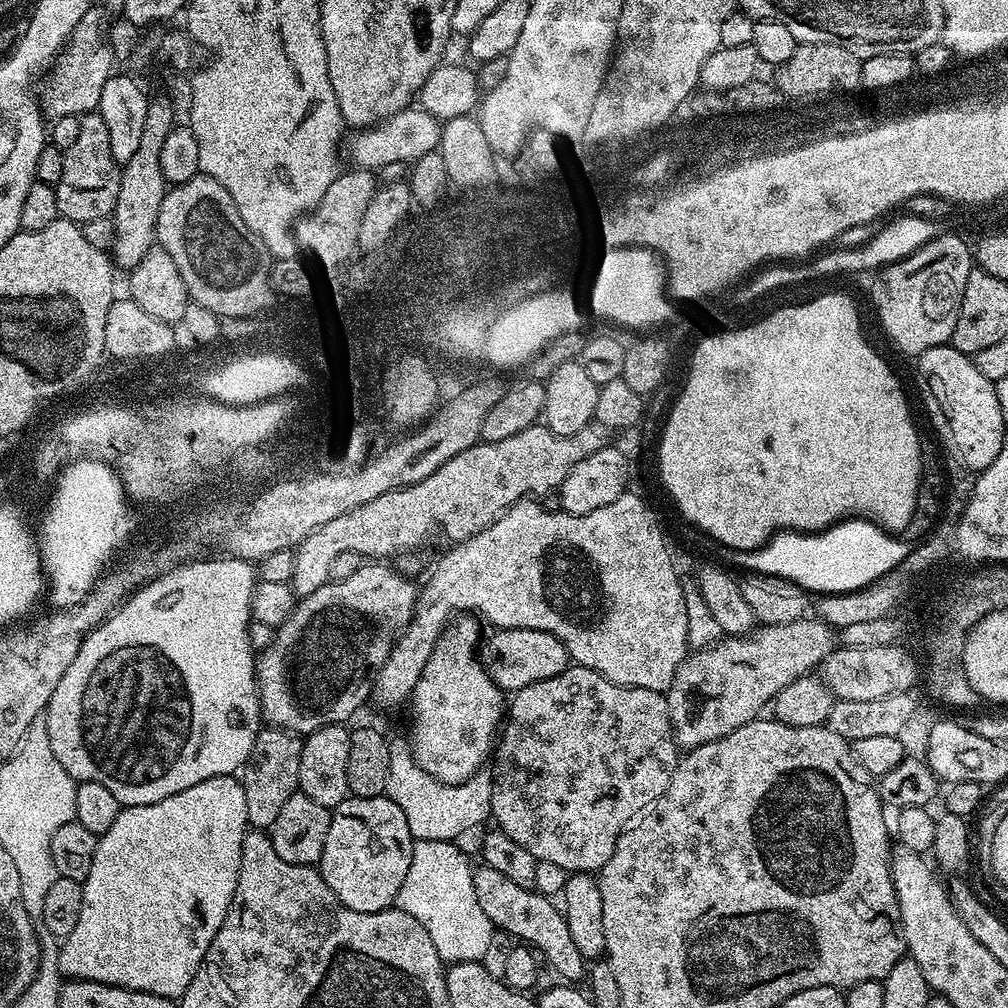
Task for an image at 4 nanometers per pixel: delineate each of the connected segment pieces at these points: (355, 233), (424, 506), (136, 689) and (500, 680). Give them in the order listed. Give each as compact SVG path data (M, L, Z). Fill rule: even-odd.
M353 167L351 171L341 171L334 182L330 182L330 190L326 190L326 194L322 196L322 202L298 224L299 251L309 252L324 270L336 261L343 264L344 256L352 252L353 244L360 243L362 216L378 189L375 171L357 167Z
M537 422L510 438L502 438L502 442L476 443L456 457L450 458L424 481L379 494L365 505L350 509L320 528L315 528L294 548L296 561L290 581L292 591L297 597L303 598L314 594L314 590L327 584L330 562L334 562L334 557L342 554L342 550L354 550L361 558L388 558L384 556L392 556L395 552L412 552L439 536L445 536L448 542L468 540L474 534L489 528L507 508L518 501L528 497L541 498L548 492L557 491L566 474L570 474L572 467L582 462L582 458L590 458L590 454L609 447L608 436L609 429L595 422L578 430L578 434L554 434L554 430Z
M199 558L189 563L183 563L160 574L162 576L158 577L157 580L150 581L145 588L137 587L135 591L125 599L124 603L121 604L115 612L109 615L104 623L96 625L96 627L85 636L82 646L74 658L74 662L70 662L66 674L62 674L62 682L58 682L58 686L54 690L54 694L48 703L46 715L43 719L46 722L48 733L50 734L50 747L56 752L58 762L62 762L62 770L66 770L66 774L70 774L73 780L77 782L81 780L102 782L102 786L107 786L110 791L114 793L114 798L118 798L118 802L121 806L146 806L154 802L162 802L162 798L170 798L182 790L190 790L190 786L198 786L198 782L206 782L206 778L230 776L239 773L244 765L248 763L248 756L252 752L252 747L256 745L256 734L262 727L262 717L260 715L260 697L256 691L256 656L254 655L254 651L252 652L252 640L248 637L248 624L250 625L250 621L252 620L252 591L256 589L258 576L249 561L233 558L218 558L222 560L210 559L211 558Z
M501 628L483 641L482 663L490 678L505 693L511 694L522 686L542 682L565 672L570 666L566 646L554 634L529 628Z

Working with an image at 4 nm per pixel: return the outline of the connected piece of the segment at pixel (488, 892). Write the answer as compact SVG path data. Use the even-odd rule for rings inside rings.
M480 866L472 873L474 878L474 894L478 894L478 906L490 918L493 929L506 932L509 936L525 945L542 950L545 961L556 967L556 972L564 982L580 982L586 976L586 961L578 954L578 946L574 946L574 938L570 938L570 926L566 926L566 918L559 907L556 908L551 899L537 892L535 888L518 886L518 882L510 882L506 874L487 866Z

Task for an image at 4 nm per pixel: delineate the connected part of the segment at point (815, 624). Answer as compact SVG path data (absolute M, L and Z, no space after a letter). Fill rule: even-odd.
M823 618L815 619L786 622L786 626L766 624L754 634L721 638L712 647L685 656L666 693L677 745L684 750L697 748L746 726L771 705L782 686L817 669L838 646L838 632Z

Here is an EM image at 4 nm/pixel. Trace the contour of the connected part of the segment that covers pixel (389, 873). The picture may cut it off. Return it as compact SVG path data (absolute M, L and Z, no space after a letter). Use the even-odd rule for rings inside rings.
M387 794L374 798L349 795L338 807L331 809L331 814L330 831L326 833L326 846L322 846L322 858L318 865L326 886L330 886L336 897L350 906L350 910L377 912L393 907L398 890L402 890L406 870L410 870L412 844L404 833L406 814L402 814L402 809Z

